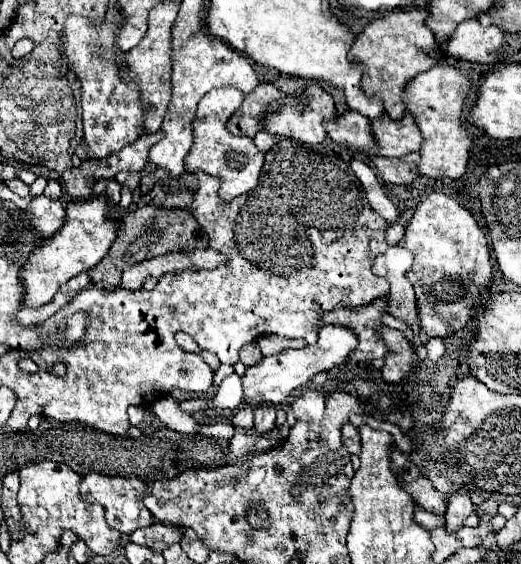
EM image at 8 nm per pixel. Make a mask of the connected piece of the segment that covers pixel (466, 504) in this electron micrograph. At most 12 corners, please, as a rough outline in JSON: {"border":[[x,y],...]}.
{"border":[[467,491],[451,495],[445,511],[445,529],[453,533],[473,513]]}

